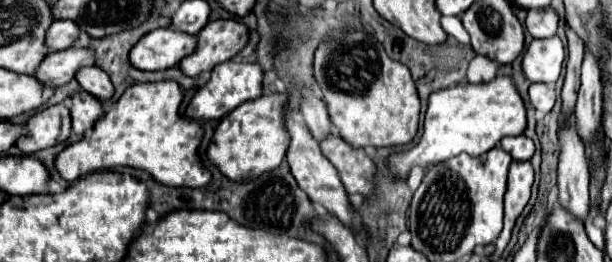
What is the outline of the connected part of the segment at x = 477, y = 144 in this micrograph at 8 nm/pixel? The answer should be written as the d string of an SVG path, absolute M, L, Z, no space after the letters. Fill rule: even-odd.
M495 77L489 83L481 85L455 85L439 89L429 97L427 121L421 141L401 153L391 153L387 157L387 169L391 179L407 179L413 167L425 167L443 163L459 153L469 153L479 157L493 149L503 137L517 136L525 129L525 107L523 101L509 77Z

